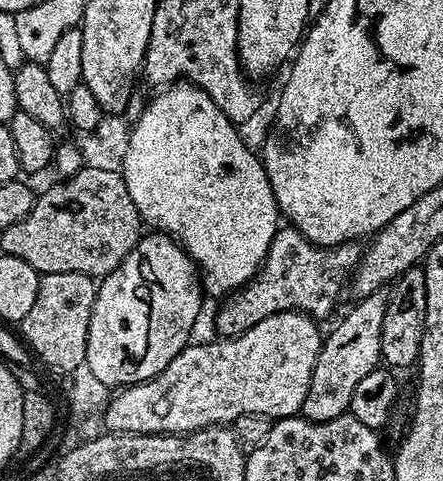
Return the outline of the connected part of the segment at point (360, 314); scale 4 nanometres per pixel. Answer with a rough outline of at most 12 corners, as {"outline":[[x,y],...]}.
{"outline":[[388,292],[358,300],[319,350],[302,418],[348,414],[380,366]]}

